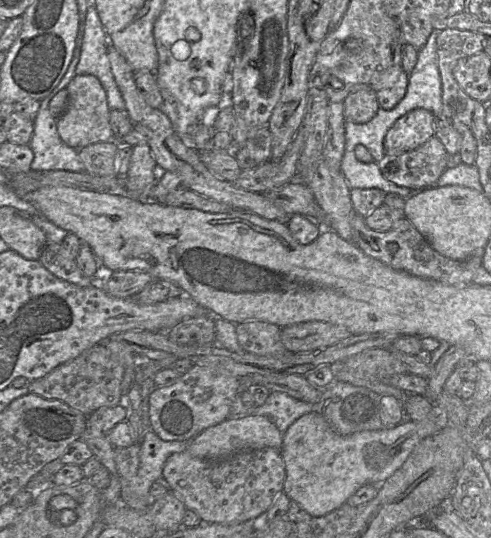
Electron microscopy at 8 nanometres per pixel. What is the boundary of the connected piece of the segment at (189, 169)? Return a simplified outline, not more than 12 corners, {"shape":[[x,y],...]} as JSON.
{"shape":[[111,43],[107,55],[134,125],[160,170],[188,189],[267,220],[290,216],[266,195],[211,173],[170,119],[145,101],[133,68]]}

